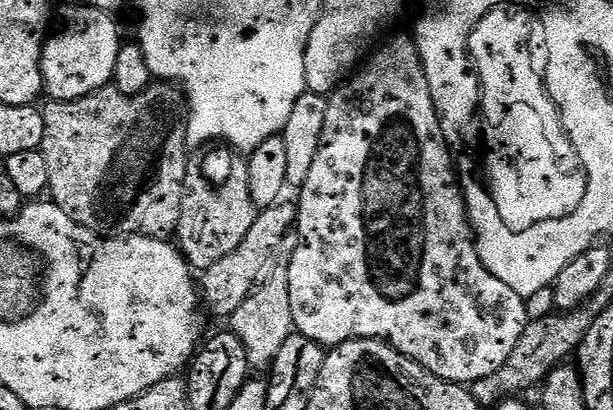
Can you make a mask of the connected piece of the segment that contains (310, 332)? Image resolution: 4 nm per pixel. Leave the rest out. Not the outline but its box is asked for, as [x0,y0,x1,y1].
[286,35,528,385]

